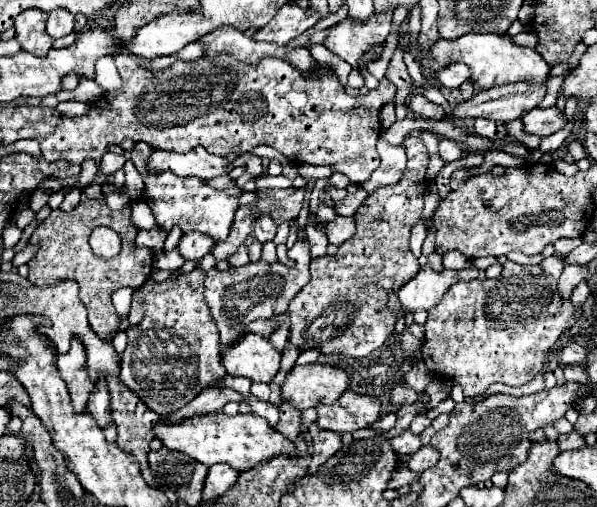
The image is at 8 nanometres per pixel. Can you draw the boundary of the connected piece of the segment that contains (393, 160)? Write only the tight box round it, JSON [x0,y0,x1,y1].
[361,139,407,193]

